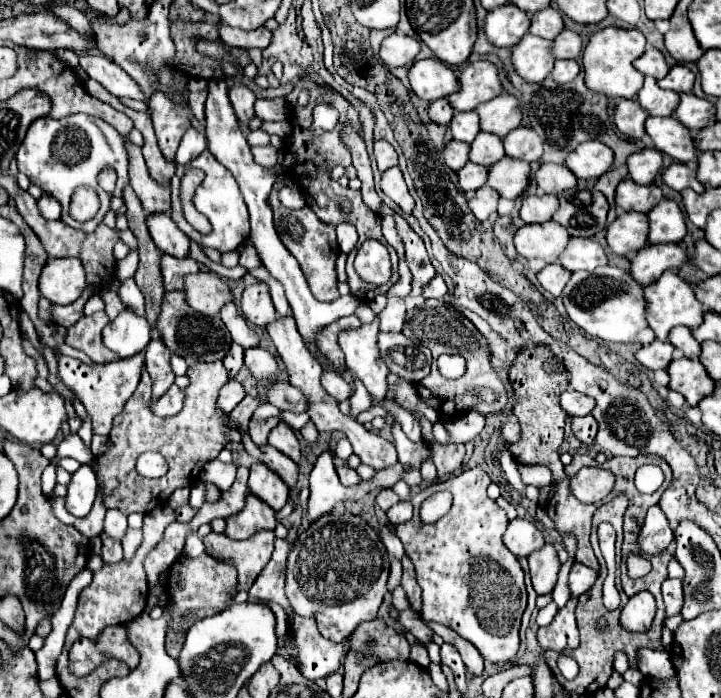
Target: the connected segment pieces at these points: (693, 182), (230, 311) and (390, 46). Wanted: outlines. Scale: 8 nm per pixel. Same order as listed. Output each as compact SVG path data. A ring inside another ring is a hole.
M675 162L675 164L671 164L669 168L665 168L663 170L663 174L661 174L661 178L663 178L663 182L669 186L669 188L673 188L673 190L683 190L683 188L693 188L697 194L701 194L705 188L701 186L701 182L697 180L697 176L695 176L695 168L693 166L689 166L689 164L681 164L681 162Z
M227 302L227 304L221 308L219 316L221 316L221 320L225 322L227 330L231 332L233 342L237 342L237 344L243 346L243 348L253 348L253 346L257 346L259 338L257 338L255 330L249 328L249 324L237 314L235 302Z
M395 32L381 42L379 58L391 70L391 68L397 68L397 66L413 64L417 52L419 52L419 42L415 38L409 38L405 34Z

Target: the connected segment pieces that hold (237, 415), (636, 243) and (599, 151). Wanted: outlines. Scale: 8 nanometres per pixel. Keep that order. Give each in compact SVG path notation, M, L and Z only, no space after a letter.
M245 396L245 398L243 398L243 400L229 412L229 418L233 418L243 430L247 430L249 420L251 420L251 414L253 414L253 410L255 410L259 404L263 404L263 402L257 400L257 398Z
M625 212L619 218L615 218L607 226L607 244L613 254L631 258L639 248L643 248L647 242L647 216L639 212Z
M583 142L565 160L565 166L577 176L577 180L599 178L609 170L613 162L613 150L603 142Z

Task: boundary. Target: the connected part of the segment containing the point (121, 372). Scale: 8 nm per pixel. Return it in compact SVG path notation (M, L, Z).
M143 354L125 358L125 360L115 360L109 364L95 364L95 366L87 366L69 356L57 356L57 362L59 362L59 376L63 384L73 390L73 394L83 402L85 410L89 412L93 420L93 434L107 436L111 430L113 418L123 410L125 400L135 392L139 384L141 368L143 368Z

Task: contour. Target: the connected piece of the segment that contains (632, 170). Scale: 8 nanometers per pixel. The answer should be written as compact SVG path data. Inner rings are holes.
M645 148L641 152L635 152L627 158L629 178L637 184L651 184L653 178L661 172L663 156L655 148Z

